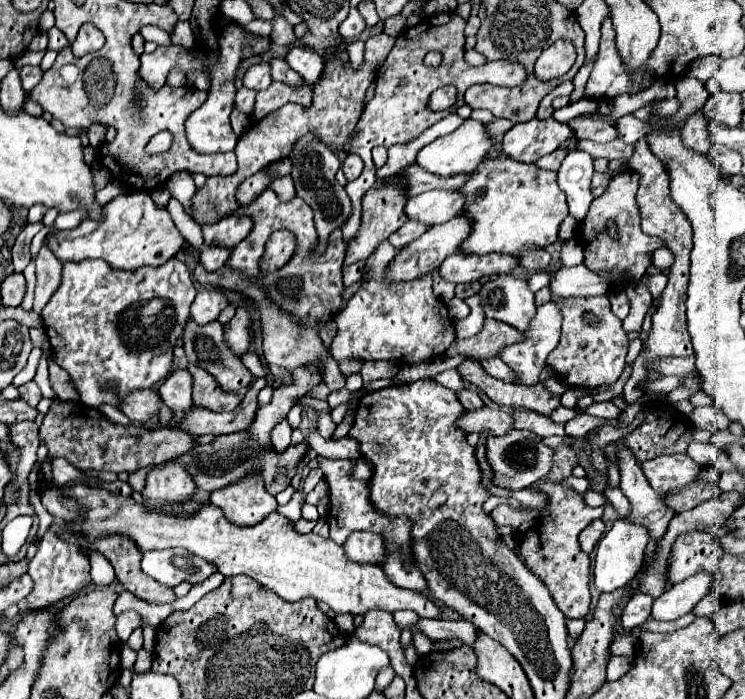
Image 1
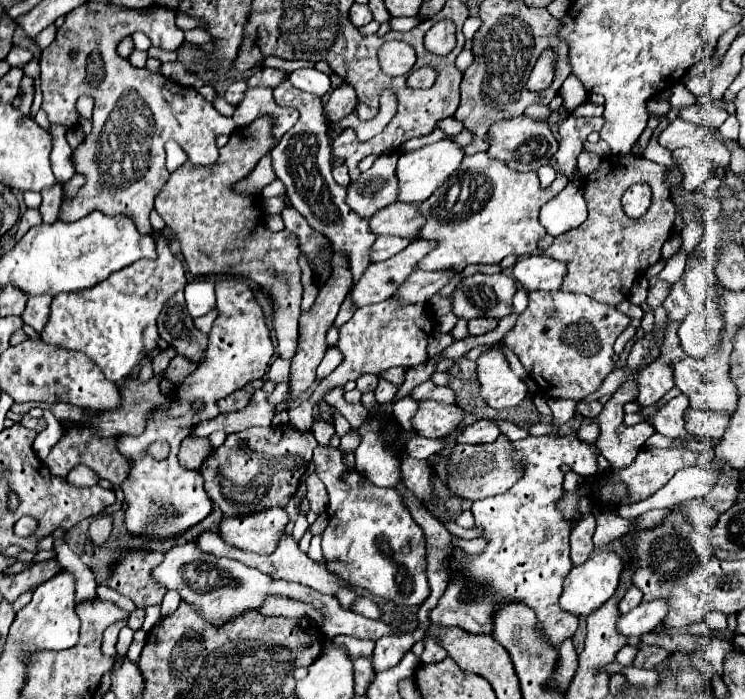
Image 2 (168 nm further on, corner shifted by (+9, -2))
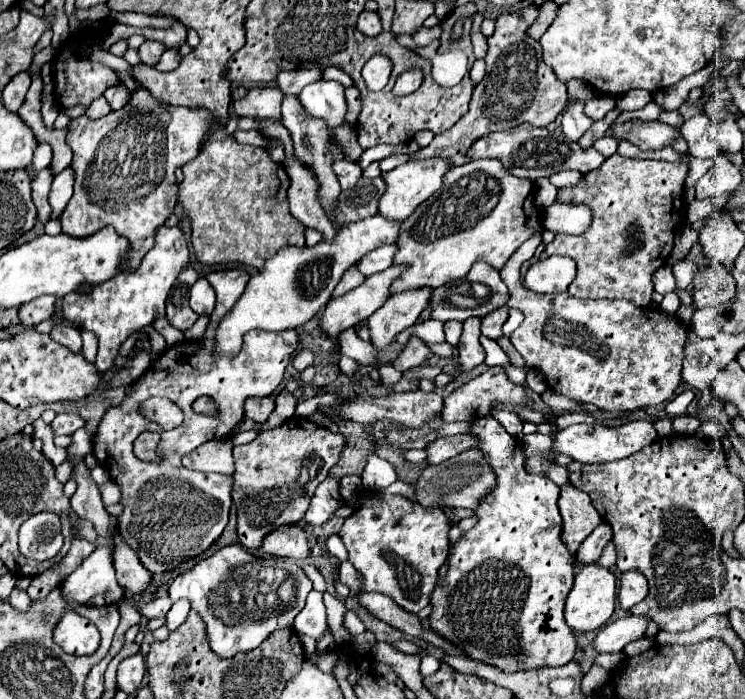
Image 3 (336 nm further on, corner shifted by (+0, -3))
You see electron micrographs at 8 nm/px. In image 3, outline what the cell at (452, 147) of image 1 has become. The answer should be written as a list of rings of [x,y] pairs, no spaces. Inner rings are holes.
[[[425,158],[425,160],[409,160],[391,172],[385,172],[383,178],[387,182],[387,192],[379,202],[379,214],[391,220],[405,220],[415,212],[415,206],[423,204],[433,192],[437,192],[443,184],[443,176],[449,172],[451,162],[447,158]]]

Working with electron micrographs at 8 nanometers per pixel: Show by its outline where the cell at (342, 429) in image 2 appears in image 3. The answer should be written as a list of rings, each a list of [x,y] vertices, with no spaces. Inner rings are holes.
[[[369,454],[361,480],[363,480],[363,486],[365,488],[381,490],[381,488],[391,486],[397,480],[397,472],[395,472],[395,468],[389,462],[381,460],[375,454]]]

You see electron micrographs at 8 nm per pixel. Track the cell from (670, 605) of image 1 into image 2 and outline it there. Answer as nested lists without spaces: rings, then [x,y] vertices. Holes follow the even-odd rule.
[[[648,601],[634,607],[630,613],[620,615],[616,621],[616,629],[624,637],[640,637],[644,633],[650,633],[654,627],[658,627],[666,615],[668,603],[666,601]]]

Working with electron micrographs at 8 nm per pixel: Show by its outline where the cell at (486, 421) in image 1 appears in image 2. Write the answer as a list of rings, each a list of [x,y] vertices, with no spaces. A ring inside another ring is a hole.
[[[418,401],[418,409],[412,417],[414,431],[422,437],[446,437],[458,429],[466,411],[458,405],[438,401]]]

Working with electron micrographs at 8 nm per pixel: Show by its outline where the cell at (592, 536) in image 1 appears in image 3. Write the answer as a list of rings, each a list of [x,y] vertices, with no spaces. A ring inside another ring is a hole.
[[[601,522],[591,534],[589,534],[589,538],[579,546],[579,550],[577,550],[577,560],[581,562],[581,564],[593,564],[593,562],[597,562],[599,560],[599,556],[601,556],[601,552],[603,552],[603,548],[605,548],[605,544],[609,542],[613,538],[613,532],[611,532],[611,526],[607,524],[607,522]]]

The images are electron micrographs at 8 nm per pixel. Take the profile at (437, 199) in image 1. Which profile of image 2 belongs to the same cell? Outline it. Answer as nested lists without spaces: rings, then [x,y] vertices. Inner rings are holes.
[[[392,203],[370,217],[370,231],[374,235],[398,235],[414,239],[424,223],[414,203]]]

